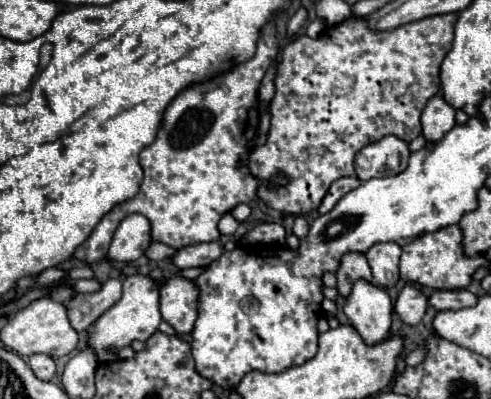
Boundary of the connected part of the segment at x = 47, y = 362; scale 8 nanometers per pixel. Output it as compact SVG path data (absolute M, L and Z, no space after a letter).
M32 354L28 358L28 364L32 368L32 372L36 374L36 378L40 380L50 380L52 374L56 372L56 366L54 366L54 360L46 354Z

